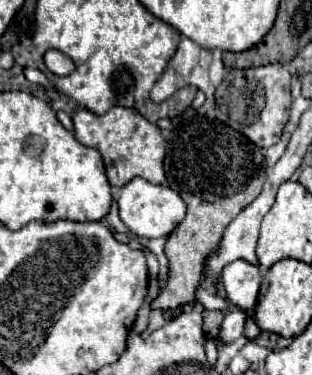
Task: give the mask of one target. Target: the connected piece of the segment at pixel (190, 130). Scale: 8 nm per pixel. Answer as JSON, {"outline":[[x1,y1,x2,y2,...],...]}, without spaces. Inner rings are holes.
{"outline":[[204,116,184,120,172,132,170,158,170,186,176,188,178,184,180,198,186,202,188,212,166,240,168,280,152,302,152,308,162,310,196,302,196,288,204,278,204,262,220,246,224,228,262,192,266,178,260,150,230,126]]}

